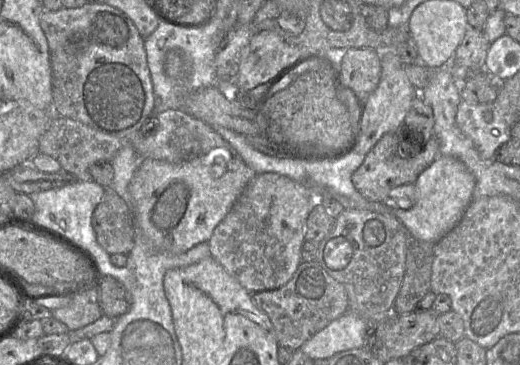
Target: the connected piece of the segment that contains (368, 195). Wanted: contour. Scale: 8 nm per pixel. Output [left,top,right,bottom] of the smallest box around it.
[352,132,441,202]

